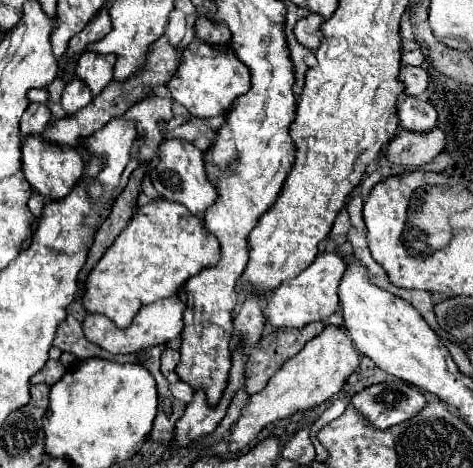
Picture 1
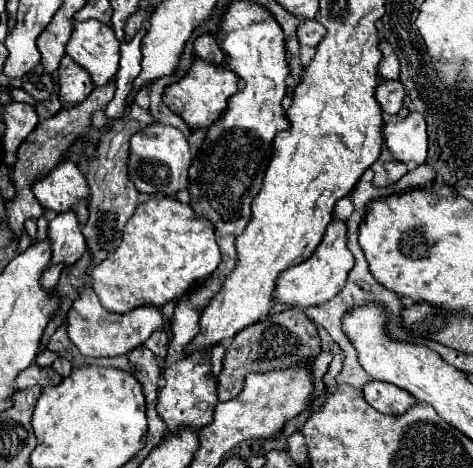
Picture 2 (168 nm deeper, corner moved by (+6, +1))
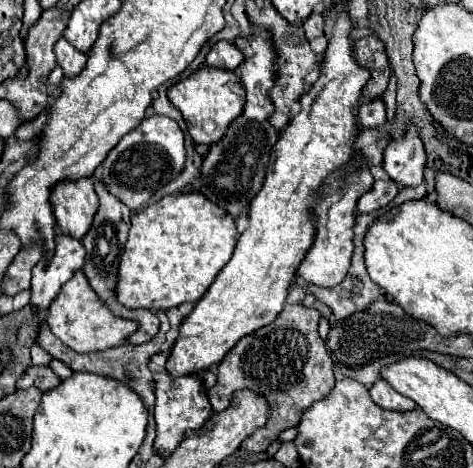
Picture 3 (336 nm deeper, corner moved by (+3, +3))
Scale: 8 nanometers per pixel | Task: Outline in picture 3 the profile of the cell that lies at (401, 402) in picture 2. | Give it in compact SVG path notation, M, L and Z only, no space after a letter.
M379 379L379 381L369 389L369 393L371 393L371 399L373 399L379 407L383 407L383 409L409 411L409 409L415 409L415 407L417 407L409 397L397 393L385 379Z

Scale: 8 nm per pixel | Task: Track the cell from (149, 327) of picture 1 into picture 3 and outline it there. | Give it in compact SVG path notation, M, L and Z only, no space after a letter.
M83 271L75 273L71 281L63 285L59 295L53 299L49 311L47 311L47 325L51 333L61 339L67 347L75 349L77 353L89 353L89 351L101 351L109 349L113 345L127 343L127 337L137 329L135 321L125 321L115 317L97 297L97 293L87 283Z

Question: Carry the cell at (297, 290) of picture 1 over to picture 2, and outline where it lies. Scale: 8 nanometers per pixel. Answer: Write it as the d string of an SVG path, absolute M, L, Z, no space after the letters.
M332 221L326 227L324 239L318 245L318 249L312 253L312 257L280 273L276 281L276 289L274 289L274 303L300 307L300 309L322 305L330 301L344 287L346 277L352 267L354 267L354 257L346 247L346 225L340 221Z

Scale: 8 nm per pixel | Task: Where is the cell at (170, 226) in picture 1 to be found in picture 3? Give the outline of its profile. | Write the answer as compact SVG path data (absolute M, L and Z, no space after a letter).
M201 193L165 195L131 217L129 241L121 255L117 295L127 309L171 309L203 297L235 247L235 219Z

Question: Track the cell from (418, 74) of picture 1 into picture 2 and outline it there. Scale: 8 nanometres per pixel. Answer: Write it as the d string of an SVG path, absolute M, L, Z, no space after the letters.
M384 79L378 85L378 101L384 107L384 113L396 115L402 109L406 91L398 79Z

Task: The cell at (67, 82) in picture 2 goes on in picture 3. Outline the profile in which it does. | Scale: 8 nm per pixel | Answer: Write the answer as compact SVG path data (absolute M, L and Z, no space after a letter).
M61 37L55 43L55 57L67 77L75 77L85 67L85 61L87 61L87 55L79 53L79 49L75 49L71 43L67 43L65 37Z

